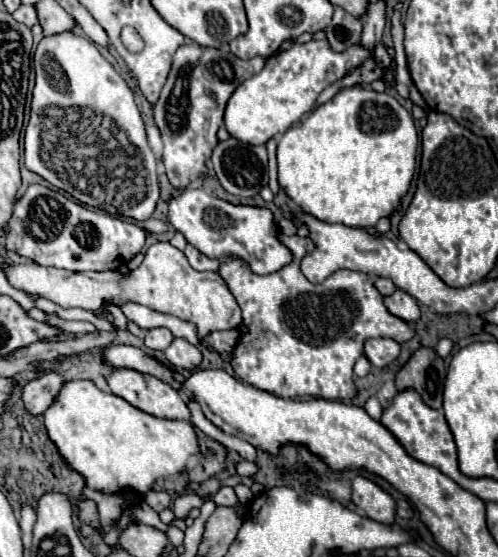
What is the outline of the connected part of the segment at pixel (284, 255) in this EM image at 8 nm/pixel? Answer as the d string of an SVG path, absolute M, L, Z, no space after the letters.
M183 188L179 196L169 198L169 222L189 244L209 258L237 256L243 258L255 274L271 274L293 260L293 254L275 238L273 214L267 208L233 206L219 198L211 198L201 188Z

